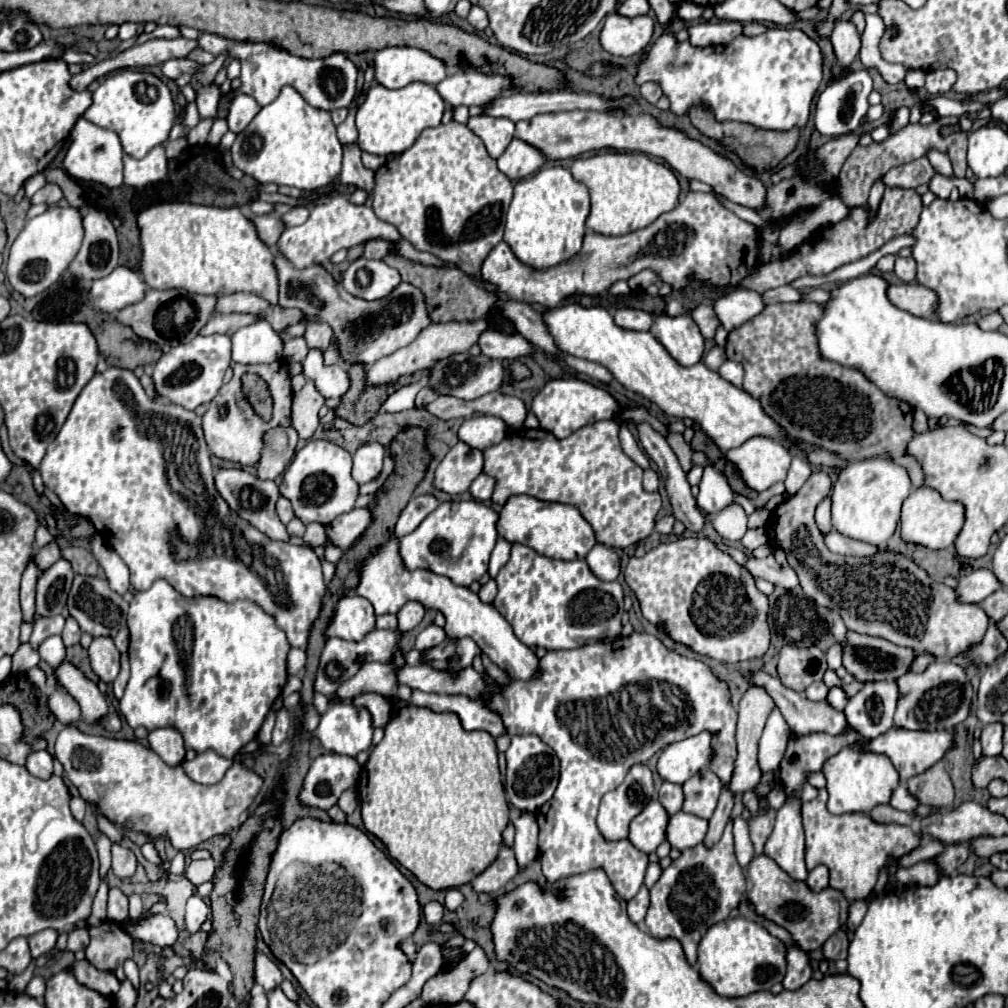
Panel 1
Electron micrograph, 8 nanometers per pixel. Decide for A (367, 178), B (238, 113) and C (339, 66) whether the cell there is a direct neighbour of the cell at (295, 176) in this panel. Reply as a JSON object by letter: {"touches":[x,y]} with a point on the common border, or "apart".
{"A":{"touches":[341,162]},"B":{"touches":[251,120]},"C":{"touches":[300,94]}}

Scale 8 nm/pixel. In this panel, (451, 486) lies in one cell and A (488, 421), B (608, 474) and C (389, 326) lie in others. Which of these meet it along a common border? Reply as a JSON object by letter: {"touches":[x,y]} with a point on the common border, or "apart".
{"A":{"touches":[471,446]},"B":{"touches":[483,461]},"C":"apart"}

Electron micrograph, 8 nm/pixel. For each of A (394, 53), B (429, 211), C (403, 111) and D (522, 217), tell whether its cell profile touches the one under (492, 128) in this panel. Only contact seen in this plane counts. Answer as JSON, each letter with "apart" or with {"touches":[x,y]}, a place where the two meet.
{"A":"apart","B":{"touches":[482,141]},"C":"apart","D":"apart"}

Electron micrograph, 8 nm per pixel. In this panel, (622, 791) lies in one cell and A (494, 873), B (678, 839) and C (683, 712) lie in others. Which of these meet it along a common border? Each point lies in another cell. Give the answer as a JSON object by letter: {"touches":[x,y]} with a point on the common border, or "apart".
{"A":"apart","B":"apart","C":{"touches":[602,797]}}

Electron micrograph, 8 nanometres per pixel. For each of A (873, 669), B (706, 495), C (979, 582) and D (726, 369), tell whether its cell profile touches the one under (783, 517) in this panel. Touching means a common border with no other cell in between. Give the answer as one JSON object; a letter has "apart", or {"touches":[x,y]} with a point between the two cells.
{"A":{"touches":[883,638]},"B":"apart","C":{"touches":[963,600]},"D":"apart"}

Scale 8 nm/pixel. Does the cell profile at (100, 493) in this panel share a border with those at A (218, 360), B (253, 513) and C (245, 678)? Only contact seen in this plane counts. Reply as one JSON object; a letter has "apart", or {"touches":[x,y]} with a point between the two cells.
{"A":{"touches":[177,404]},"B":{"touches":[239,516]},"C":{"touches":[222,600]}}

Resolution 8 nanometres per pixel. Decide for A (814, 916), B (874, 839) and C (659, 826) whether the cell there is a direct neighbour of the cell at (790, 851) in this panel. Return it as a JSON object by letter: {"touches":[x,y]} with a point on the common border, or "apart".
{"A":{"touches":[782,868]},"B":{"touches":[803,837]},"C":"apart"}

